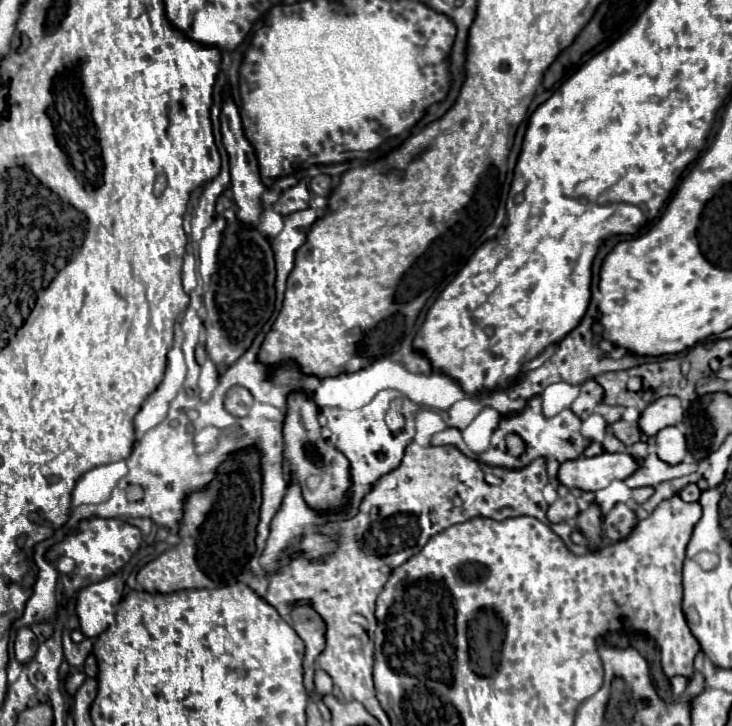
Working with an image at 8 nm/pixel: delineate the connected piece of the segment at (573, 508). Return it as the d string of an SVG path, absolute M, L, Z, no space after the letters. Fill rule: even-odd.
M567 494L565 498L557 498L549 510L547 510L547 518L549 522L565 522L565 520L571 520L575 518L579 512L577 508L577 500L573 494Z

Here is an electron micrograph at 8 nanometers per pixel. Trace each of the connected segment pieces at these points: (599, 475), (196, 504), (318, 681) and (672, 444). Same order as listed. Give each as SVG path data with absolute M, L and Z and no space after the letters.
M603 452L593 458L577 458L569 460L559 470L559 482L567 488L579 490L601 490L607 488L613 480L625 480L633 470L637 470L639 462L629 452Z
M237 450L215 470L209 486L189 494L183 504L183 518L177 536L181 538L177 546L165 550L151 562L147 562L137 572L137 582L145 592L177 592L187 588L219 588L227 586L233 580L249 580L249 564L241 558L251 558L255 554L255 536L259 524L259 508L261 508L261 470L257 470L257 450Z
M317 670L315 672L315 692L319 694L319 696L325 696L325 694L329 694L333 690L333 680L329 678L329 674L325 674L325 670Z
M667 426L665 430L659 430L655 438L657 438L657 456L663 462L679 464L685 458L687 454L685 436L677 426Z

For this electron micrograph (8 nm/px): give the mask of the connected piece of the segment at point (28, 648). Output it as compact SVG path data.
M19 628L17 630L17 636L15 636L15 658L23 664L27 660L33 658L35 650L37 650L39 642L35 638L35 634L31 632L31 628Z

